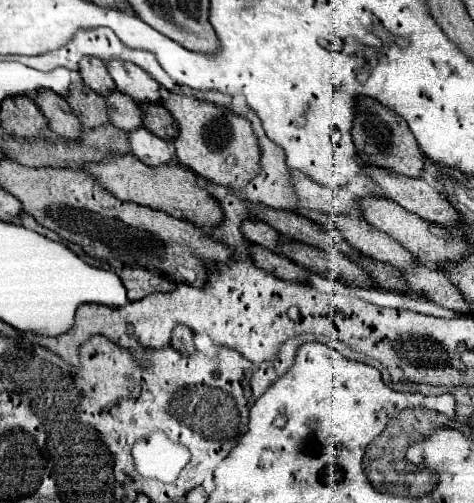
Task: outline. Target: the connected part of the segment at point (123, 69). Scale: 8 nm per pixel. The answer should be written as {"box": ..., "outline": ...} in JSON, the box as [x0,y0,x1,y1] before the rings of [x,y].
{"box":[106,60,160,102],"outline":[[[110,60],[106,68],[118,90],[134,98],[136,102],[158,102],[160,100],[160,84],[150,78],[148,72],[142,72],[136,64],[126,60]]]}

